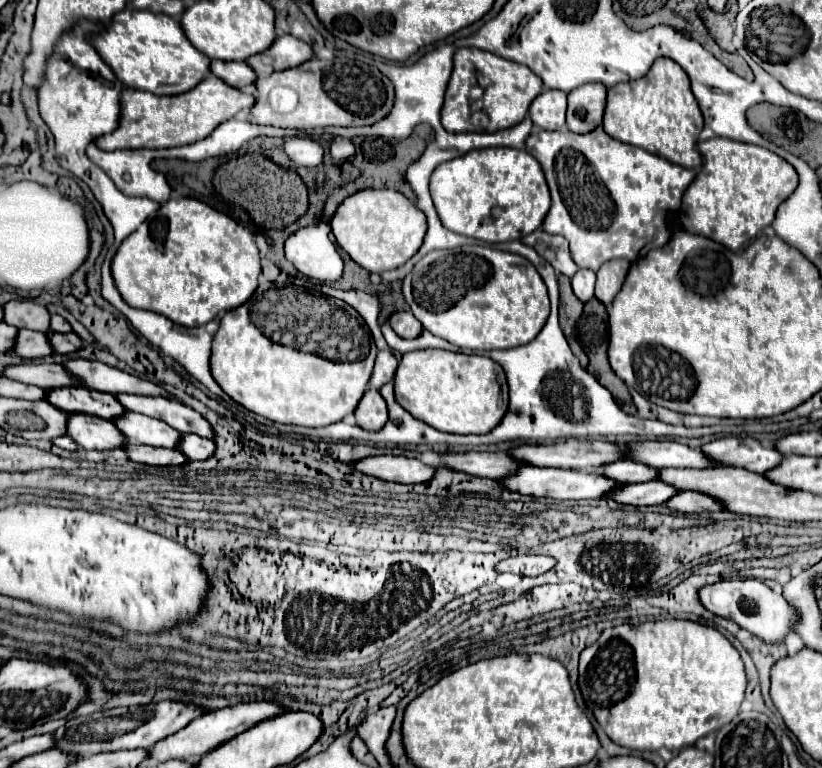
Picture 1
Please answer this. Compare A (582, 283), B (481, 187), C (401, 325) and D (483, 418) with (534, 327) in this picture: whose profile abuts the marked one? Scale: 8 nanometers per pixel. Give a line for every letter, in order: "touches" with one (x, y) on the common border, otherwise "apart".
A: apart
B: touches (484, 243)
C: touches (416, 319)
D: touches (472, 351)

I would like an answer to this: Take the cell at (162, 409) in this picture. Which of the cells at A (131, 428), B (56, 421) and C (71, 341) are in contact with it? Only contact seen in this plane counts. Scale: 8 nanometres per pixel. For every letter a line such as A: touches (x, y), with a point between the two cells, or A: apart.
A: touches (156, 419)
B: apart
C: apart

